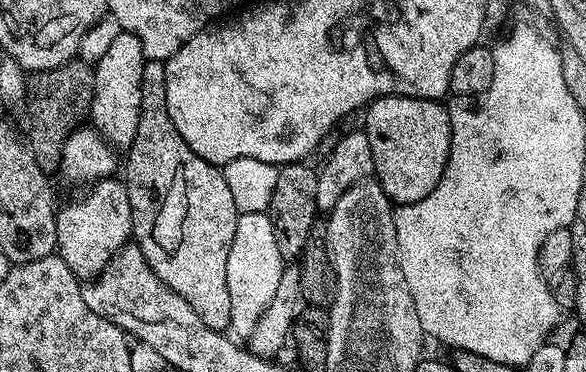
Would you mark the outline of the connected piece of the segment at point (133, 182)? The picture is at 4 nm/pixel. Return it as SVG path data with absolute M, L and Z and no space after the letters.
M146 61L141 81L139 128L123 158L123 181L131 200L132 237L147 264L171 292L183 296L207 328L230 329L227 252L235 240L238 210L222 171L203 160L179 136L167 112L165 62Z

